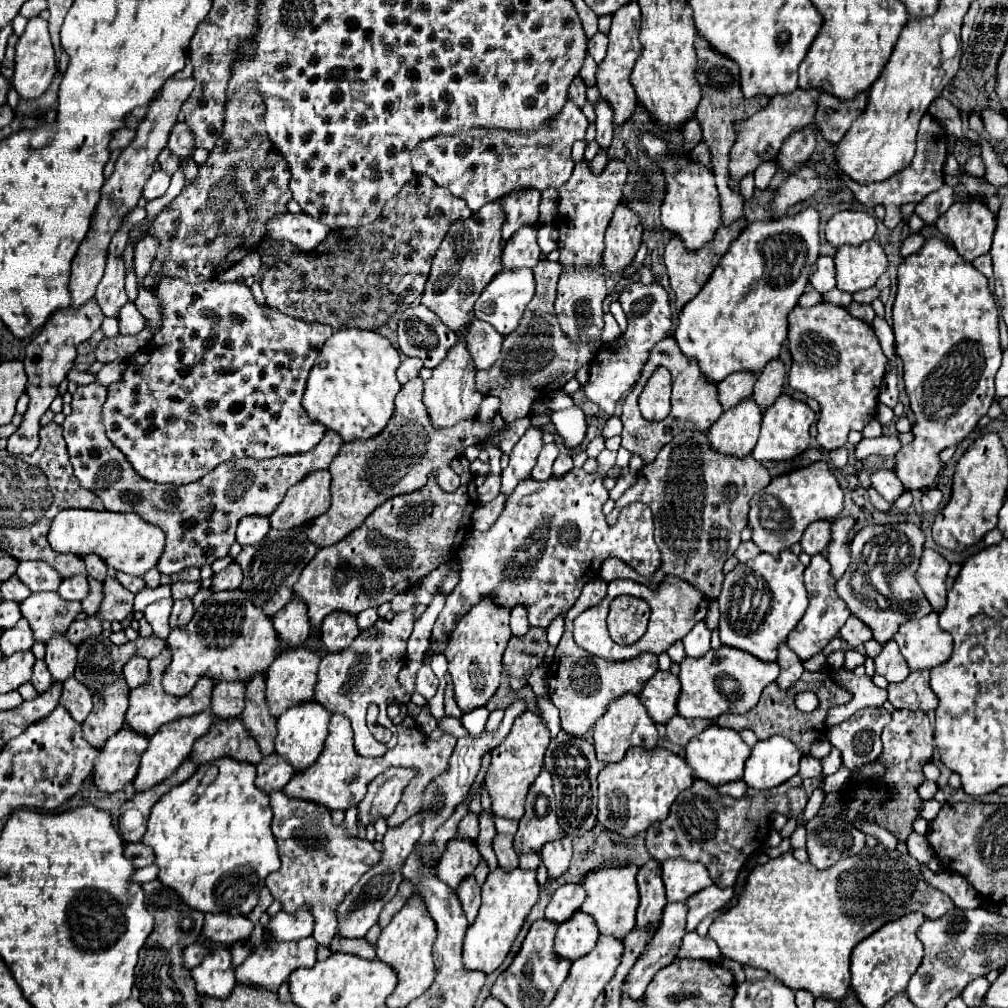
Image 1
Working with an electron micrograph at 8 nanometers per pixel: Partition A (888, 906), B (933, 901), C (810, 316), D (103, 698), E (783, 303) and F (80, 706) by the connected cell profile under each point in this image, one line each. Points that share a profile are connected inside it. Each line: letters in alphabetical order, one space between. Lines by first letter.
A B
C
D
E
F

